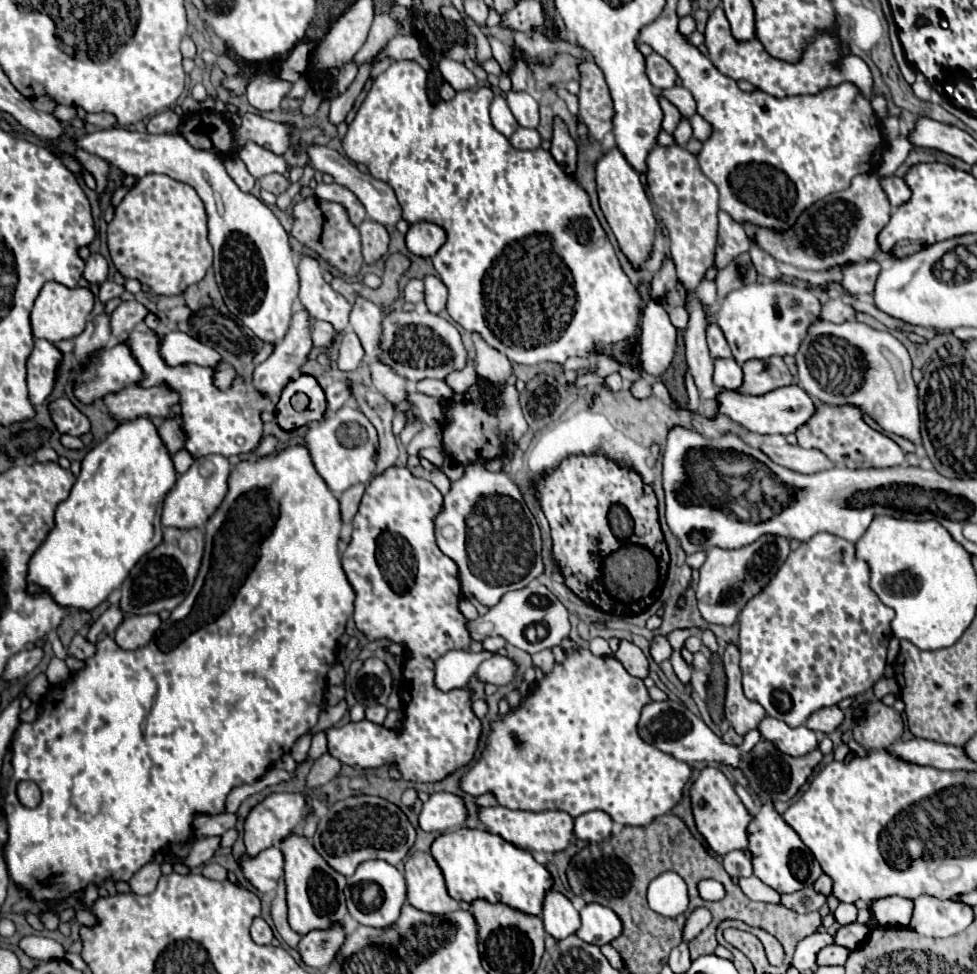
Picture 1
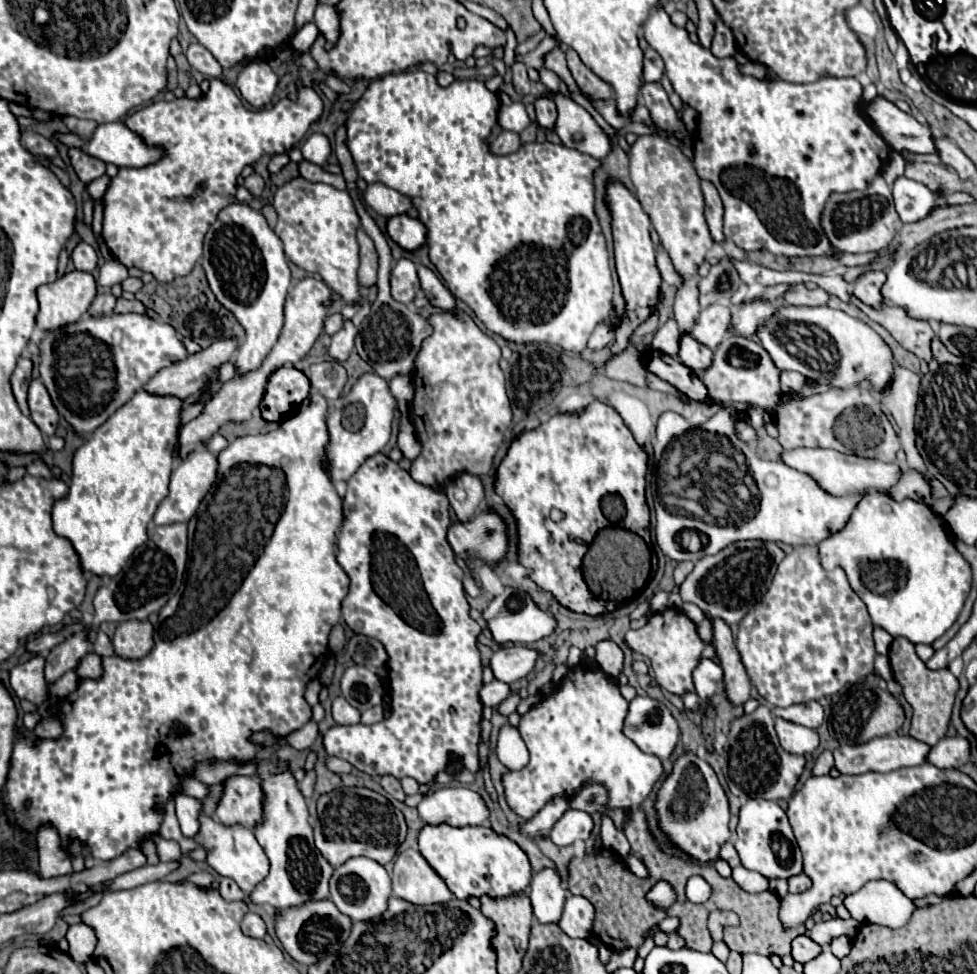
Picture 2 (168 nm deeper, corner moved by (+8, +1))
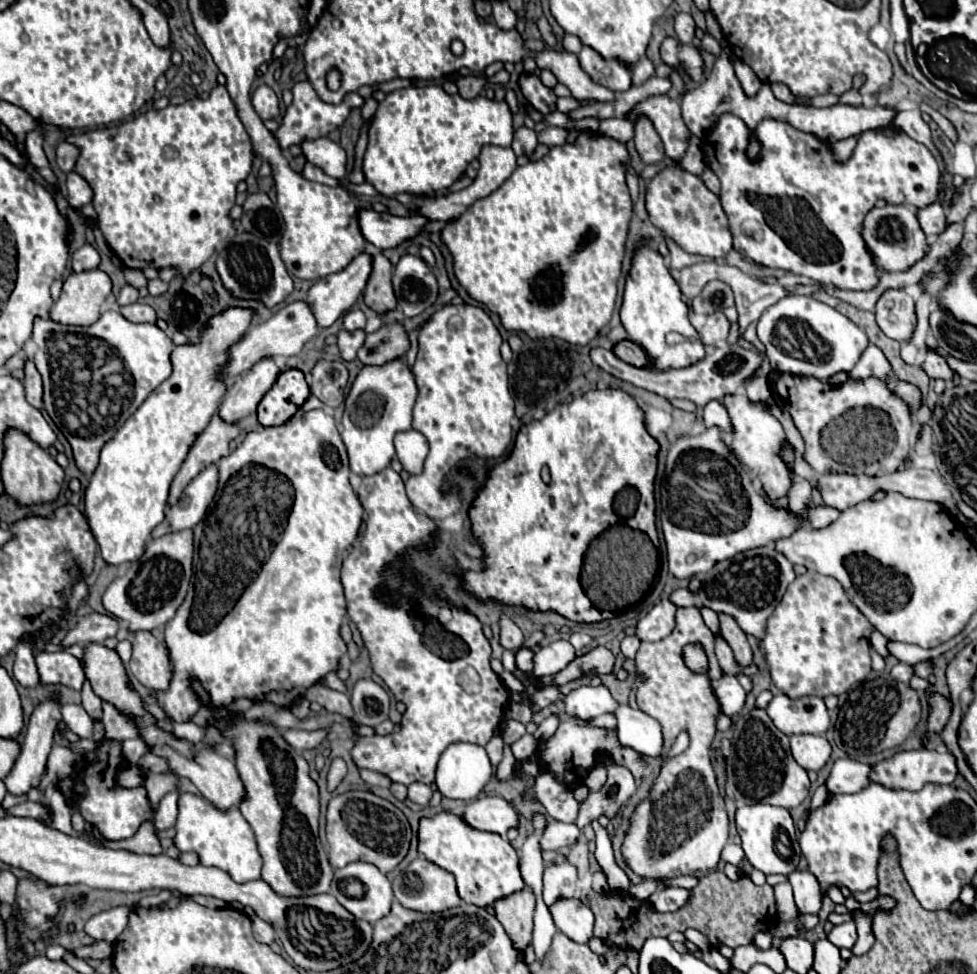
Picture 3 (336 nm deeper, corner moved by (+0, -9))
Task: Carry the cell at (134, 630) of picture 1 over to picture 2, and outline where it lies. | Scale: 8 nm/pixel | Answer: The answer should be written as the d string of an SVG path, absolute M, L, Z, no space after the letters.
M122 621L112 637L112 645L116 655L124 659L140 659L150 653L154 641L152 641L152 623L150 621Z

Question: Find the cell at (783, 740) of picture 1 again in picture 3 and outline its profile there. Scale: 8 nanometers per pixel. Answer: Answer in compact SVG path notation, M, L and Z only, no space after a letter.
M792 735L790 745L796 763L806 771L820 771L832 753L824 735Z

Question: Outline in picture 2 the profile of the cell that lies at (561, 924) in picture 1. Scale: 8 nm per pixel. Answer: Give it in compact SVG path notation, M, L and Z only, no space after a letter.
M552 869L536 873L530 881L530 901L538 923L558 923L566 901L566 891L560 885L560 877Z

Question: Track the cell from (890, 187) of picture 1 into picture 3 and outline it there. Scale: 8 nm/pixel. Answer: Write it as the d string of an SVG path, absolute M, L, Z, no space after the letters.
M932 203L924 209L918 209L918 221L926 235L940 235L946 229L946 215L940 203Z

